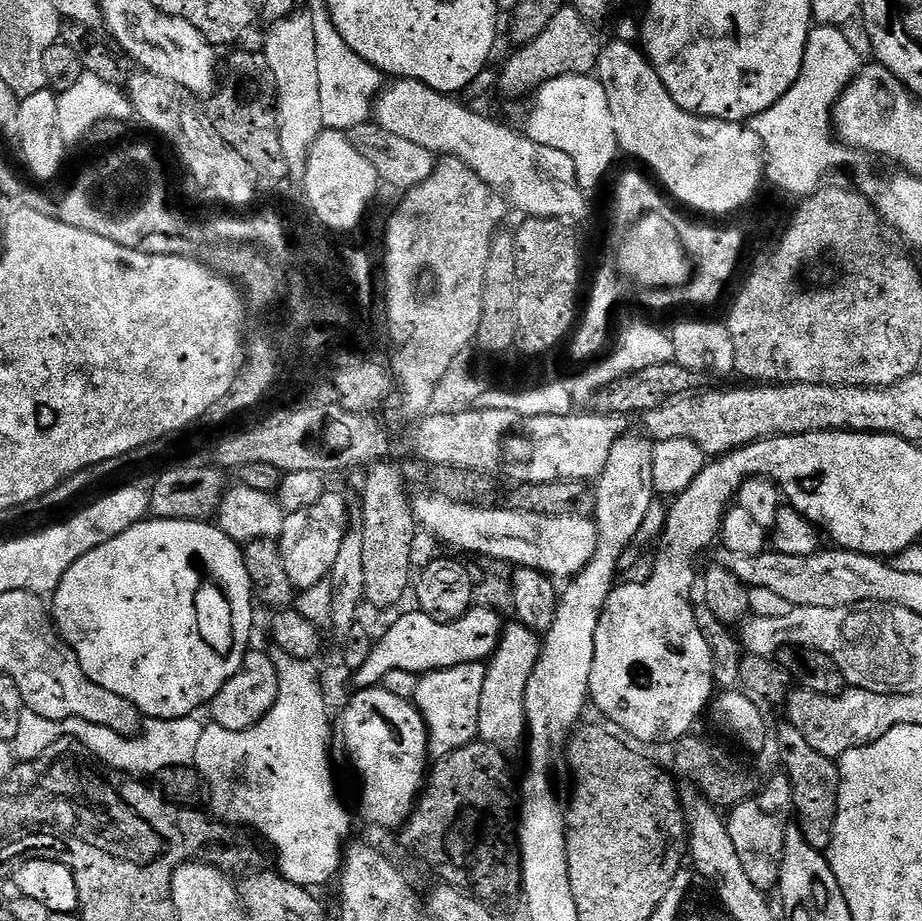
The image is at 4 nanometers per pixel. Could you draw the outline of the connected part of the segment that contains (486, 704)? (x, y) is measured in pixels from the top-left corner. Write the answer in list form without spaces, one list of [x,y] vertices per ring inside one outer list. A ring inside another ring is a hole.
[[[512,622],[503,629],[500,644],[486,664],[486,683],[482,686],[482,703],[478,705],[477,733],[483,743],[509,750],[525,739],[528,722],[524,709],[526,682],[530,682],[530,674],[534,674],[541,647],[541,637],[525,624]]]

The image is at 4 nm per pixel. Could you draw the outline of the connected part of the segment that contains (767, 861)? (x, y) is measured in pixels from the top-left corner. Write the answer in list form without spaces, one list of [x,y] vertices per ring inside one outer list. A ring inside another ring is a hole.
[[[779,775],[769,784],[767,781],[766,787],[759,794],[731,809],[726,820],[730,838],[734,838],[734,850],[738,850],[738,858],[742,858],[746,874],[750,874],[750,882],[765,890],[777,887],[780,879],[780,869],[784,863],[784,842],[789,835],[788,816],[790,820],[794,812],[792,783],[787,775]]]

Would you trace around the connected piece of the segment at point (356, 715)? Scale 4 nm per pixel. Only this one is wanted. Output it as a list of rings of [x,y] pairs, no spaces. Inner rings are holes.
[[[382,686],[375,688],[361,688],[355,693],[357,695],[344,708],[344,713],[341,714],[340,720],[338,716],[338,744],[344,747],[344,756],[352,763],[354,771],[360,775],[360,816],[364,820],[369,820],[372,824],[377,824],[380,828],[399,829],[404,821],[412,815],[413,808],[418,803],[418,797],[421,795],[422,789],[426,783],[426,764],[424,768],[424,760],[429,759],[428,755],[428,728],[424,725],[424,715],[418,711],[415,703],[406,698],[400,698],[398,694],[390,694],[390,690],[386,690]]]

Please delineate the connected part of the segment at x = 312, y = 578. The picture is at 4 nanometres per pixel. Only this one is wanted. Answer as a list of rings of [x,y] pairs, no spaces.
[[[332,490],[325,491],[314,506],[285,515],[278,543],[282,562],[286,562],[286,574],[290,574],[290,582],[297,590],[318,586],[318,582],[331,577],[334,561],[338,559],[338,549],[342,547],[342,538],[346,538],[349,531],[348,504]]]

